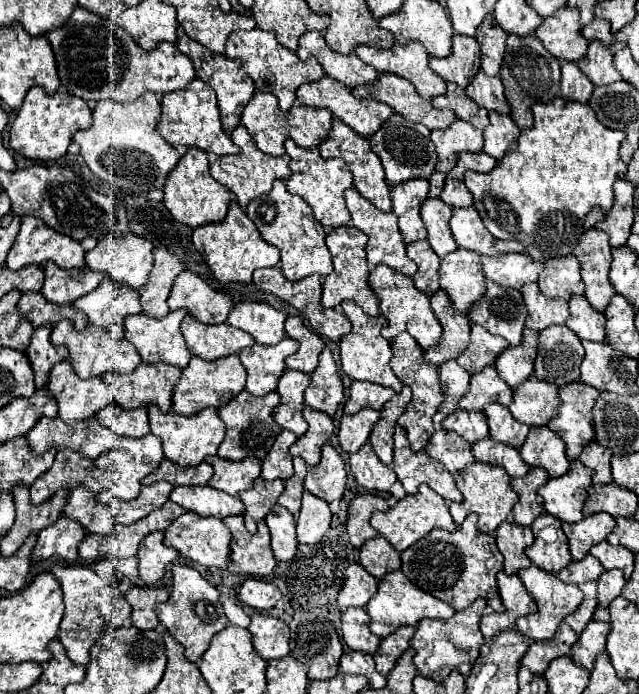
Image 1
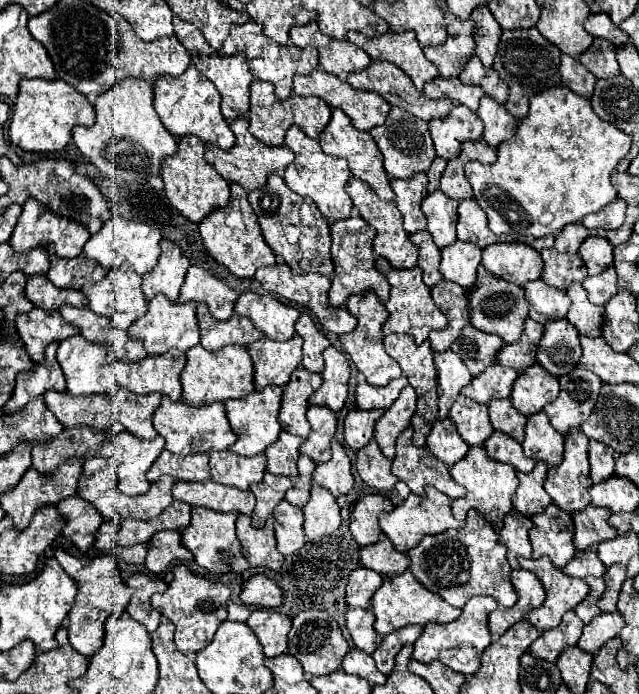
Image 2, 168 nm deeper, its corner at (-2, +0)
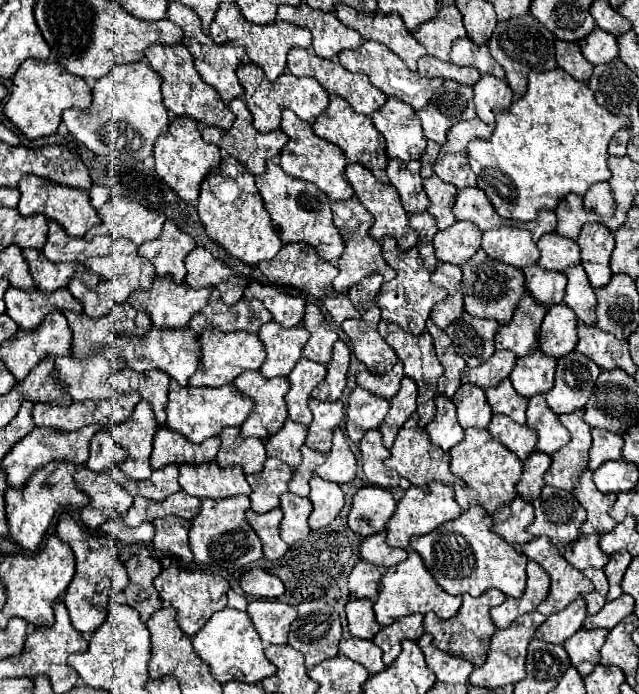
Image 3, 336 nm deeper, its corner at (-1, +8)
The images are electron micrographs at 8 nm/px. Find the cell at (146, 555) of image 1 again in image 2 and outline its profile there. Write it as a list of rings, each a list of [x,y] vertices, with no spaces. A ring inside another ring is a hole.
[[[157,531],[151,541],[147,543],[149,553],[147,553],[147,561],[145,567],[159,575],[167,569],[167,565],[177,559],[177,561],[193,561],[191,551],[187,551],[181,545],[181,533],[179,531]]]

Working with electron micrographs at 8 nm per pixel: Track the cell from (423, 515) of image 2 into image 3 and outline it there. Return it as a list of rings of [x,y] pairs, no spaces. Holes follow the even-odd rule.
[[[430,483],[430,491],[422,491],[420,487],[410,487],[406,491],[406,495],[400,499],[392,519],[386,523],[386,533],[388,533],[388,545],[390,547],[400,547],[406,549],[410,545],[412,537],[420,537],[426,535],[430,531],[434,531],[436,527],[440,527],[446,521],[456,519],[462,513],[460,505],[454,501],[454,491],[452,487],[444,485],[444,483]]]

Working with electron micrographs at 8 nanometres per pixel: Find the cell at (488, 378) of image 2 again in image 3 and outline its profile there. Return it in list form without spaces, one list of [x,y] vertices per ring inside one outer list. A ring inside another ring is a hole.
[[[496,351],[480,367],[474,367],[474,369],[466,367],[460,377],[462,377],[462,383],[472,383],[482,389],[488,389],[500,383],[504,377],[508,377],[514,363],[516,363],[516,355],[512,355],[512,351]]]

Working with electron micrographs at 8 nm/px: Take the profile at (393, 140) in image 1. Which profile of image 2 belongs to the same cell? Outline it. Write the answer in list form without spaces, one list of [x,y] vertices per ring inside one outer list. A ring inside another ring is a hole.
[[[393,107],[389,117],[385,119],[385,123],[371,129],[371,135],[373,135],[379,151],[383,153],[385,171],[387,171],[389,179],[409,179],[417,173],[423,173],[431,167],[431,163],[435,159],[435,147],[433,147],[433,139],[429,135],[427,123],[399,107]]]

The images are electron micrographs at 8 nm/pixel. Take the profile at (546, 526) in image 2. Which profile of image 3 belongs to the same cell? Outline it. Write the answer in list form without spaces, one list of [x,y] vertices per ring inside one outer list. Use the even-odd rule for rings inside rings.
[[[546,485],[532,505],[536,519],[528,531],[534,537],[546,535],[558,549],[578,539],[580,525],[586,521],[586,511],[572,491]]]

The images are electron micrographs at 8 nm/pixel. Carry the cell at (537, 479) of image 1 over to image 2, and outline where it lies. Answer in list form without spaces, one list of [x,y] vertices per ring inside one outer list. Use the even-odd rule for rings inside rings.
[[[537,463],[531,473],[519,473],[519,487],[513,497],[513,507],[527,517],[533,517],[551,503],[547,491],[543,489],[547,477],[547,463]]]

